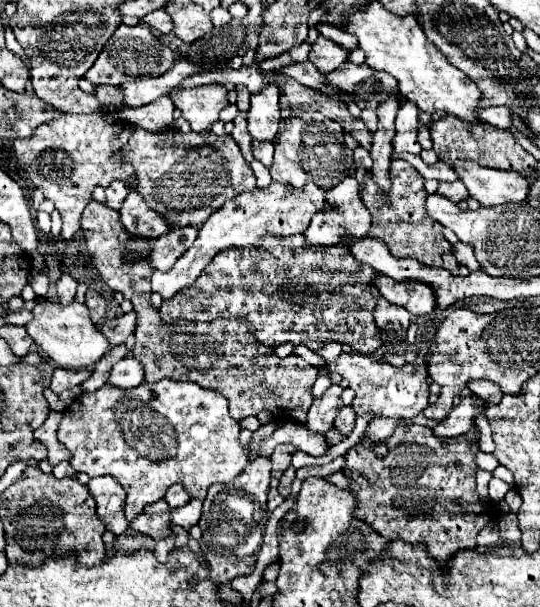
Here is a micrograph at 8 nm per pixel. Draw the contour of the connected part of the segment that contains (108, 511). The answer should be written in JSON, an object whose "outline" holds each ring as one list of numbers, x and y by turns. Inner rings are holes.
{"outline":[[96,477,90,479,88,489,96,501,96,511,104,521,106,529,114,535,124,535,128,529,128,521,124,515,124,489,112,477]]}

